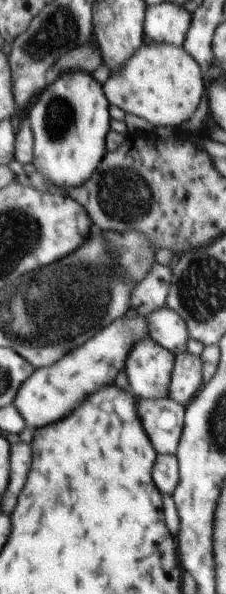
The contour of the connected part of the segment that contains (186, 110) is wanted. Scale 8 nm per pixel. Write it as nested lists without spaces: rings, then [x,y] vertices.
[[[166,43],[142,44],[142,46],[130,58],[114,71],[106,82],[103,89],[110,105],[116,105],[121,111],[136,114],[144,118],[156,127],[167,126],[178,128],[188,120],[205,93],[203,84],[202,68],[197,60],[184,50],[183,45],[176,46]]]

